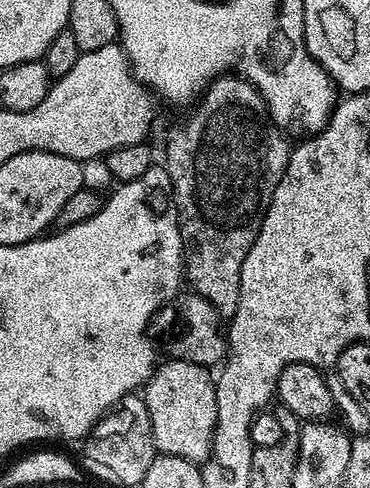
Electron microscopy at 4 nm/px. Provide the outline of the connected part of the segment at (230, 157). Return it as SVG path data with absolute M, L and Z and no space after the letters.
M239 76L213 78L192 108L169 132L162 162L172 181L172 195L180 217L187 281L190 286L192 282L191 289L195 293L212 302L221 316L231 316L238 304L240 273L246 252L250 252L254 240L258 240L262 220L270 208L270 200L274 200L274 188L278 188L278 180L282 180L288 167L289 139L272 123L258 88Z

